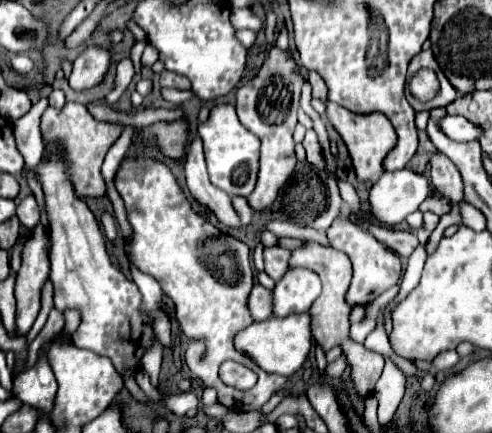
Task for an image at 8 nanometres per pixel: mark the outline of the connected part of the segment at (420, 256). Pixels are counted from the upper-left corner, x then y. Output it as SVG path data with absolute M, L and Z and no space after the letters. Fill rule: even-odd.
M419 245L409 257L407 268L402 277L399 293L385 309L384 326L388 335L392 330L391 314L395 306L397 306L401 300L405 299L407 294L419 283L426 259L427 254L424 245Z

